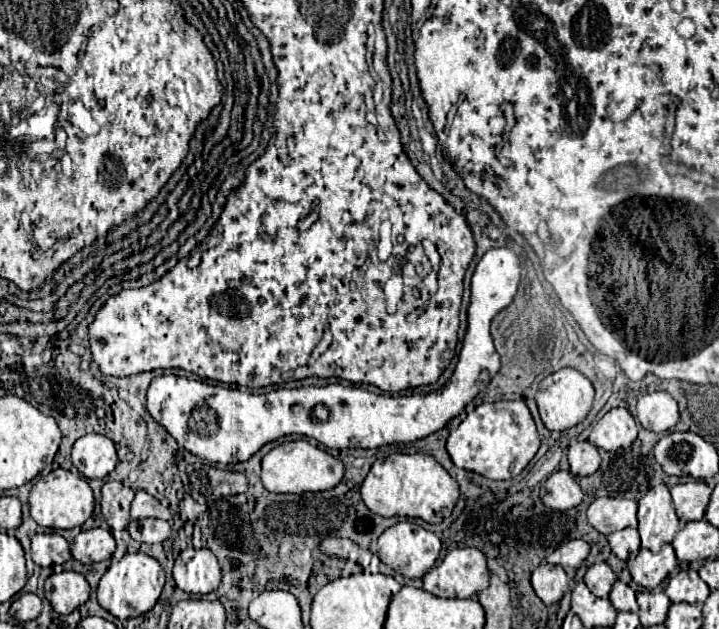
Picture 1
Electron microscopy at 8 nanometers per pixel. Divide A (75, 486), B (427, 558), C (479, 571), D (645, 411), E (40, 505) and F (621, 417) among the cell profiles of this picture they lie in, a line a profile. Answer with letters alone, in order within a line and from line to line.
A E
B
C
D
F

